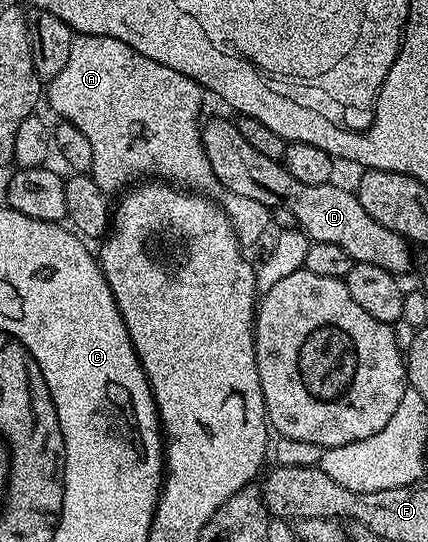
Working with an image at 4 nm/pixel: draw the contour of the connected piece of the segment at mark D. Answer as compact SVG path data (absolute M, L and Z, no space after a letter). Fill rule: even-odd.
M216 117L213 121L203 122L200 138L206 157L210 159L210 167L220 180L221 190L243 195L245 199L264 201L268 197L277 197L279 204L293 212L298 229L307 234L309 242L321 241L332 243L346 251L353 262L374 263L374 267L382 267L397 275L412 265L410 243L402 235L390 231L390 227L382 227L378 219L374 219L366 207L357 199L351 188L343 189L337 183L327 185L311 185L298 183L288 168L279 161L266 159L246 139L242 139L242 131L238 131L235 120L227 121L224 117Z

